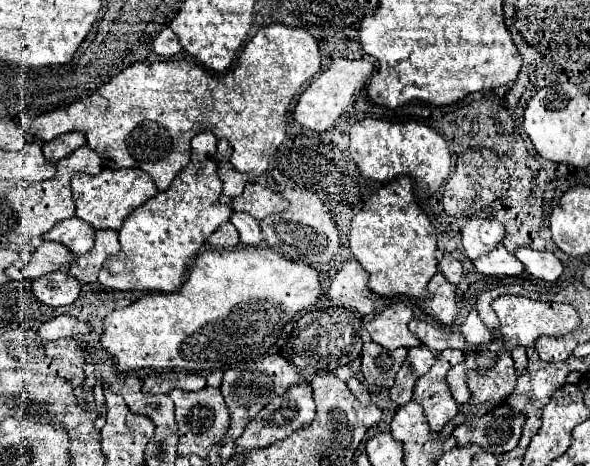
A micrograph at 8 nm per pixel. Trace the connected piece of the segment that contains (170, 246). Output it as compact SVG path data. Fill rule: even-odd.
M202 130L192 140L190 164L174 178L170 188L158 192L124 220L120 228L122 250L104 262L98 274L100 284L114 290L142 292L176 292L182 286L184 274L198 254L198 248L232 216L232 210L218 200L222 180L218 176L216 144L216 136L210 130Z

